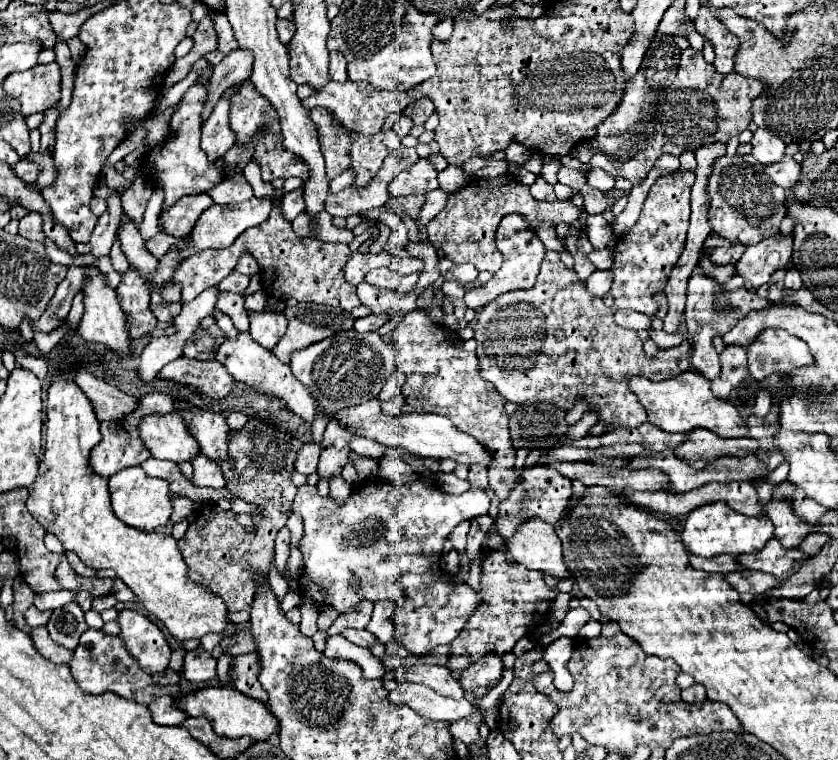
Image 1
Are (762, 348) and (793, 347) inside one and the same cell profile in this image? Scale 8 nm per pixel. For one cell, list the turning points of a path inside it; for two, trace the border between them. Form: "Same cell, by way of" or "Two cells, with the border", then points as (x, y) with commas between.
Same cell, by way of (777, 348)

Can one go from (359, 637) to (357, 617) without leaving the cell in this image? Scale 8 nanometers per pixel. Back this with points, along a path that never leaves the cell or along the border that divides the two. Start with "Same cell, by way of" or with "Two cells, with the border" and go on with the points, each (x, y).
Two cells, with the border (341, 635), (341, 631), (344, 631), (346, 628), (349, 627), (359, 629), (366, 628)

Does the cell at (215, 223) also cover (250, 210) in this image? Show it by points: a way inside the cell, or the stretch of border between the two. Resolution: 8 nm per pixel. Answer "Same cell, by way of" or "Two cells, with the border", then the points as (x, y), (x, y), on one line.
Same cell, by way of (230, 216)

